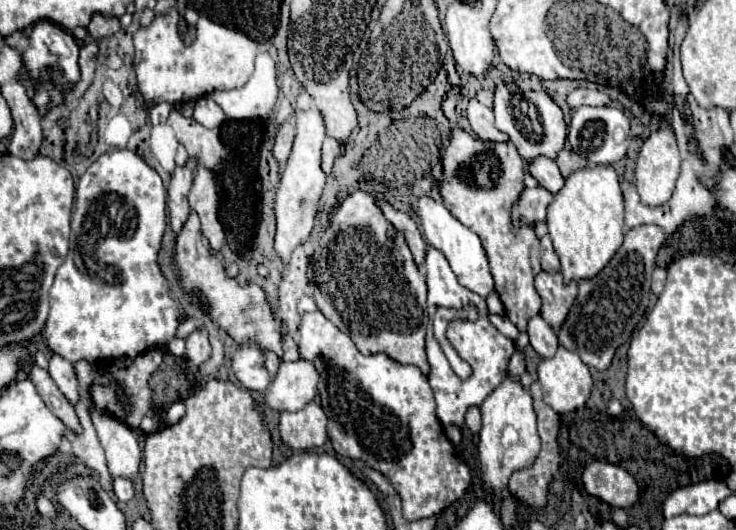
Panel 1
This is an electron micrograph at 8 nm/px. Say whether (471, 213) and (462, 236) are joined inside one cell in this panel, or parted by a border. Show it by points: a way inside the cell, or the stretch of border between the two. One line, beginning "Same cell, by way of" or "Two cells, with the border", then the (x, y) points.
Two cells, with the border (441, 200), (449, 209), (449, 212), (461, 224), (468, 226), (469, 230), (472, 230), (481, 239), (481, 244), (489, 259), (490, 271), (494, 281)

